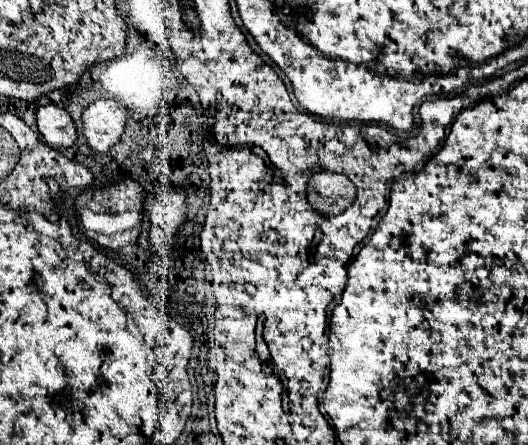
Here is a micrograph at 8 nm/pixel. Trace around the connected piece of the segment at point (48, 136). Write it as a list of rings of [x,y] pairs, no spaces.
[[[55,104],[39,106],[35,112],[35,118],[37,118],[37,128],[43,140],[51,148],[69,148],[77,140],[75,124],[63,108]]]

